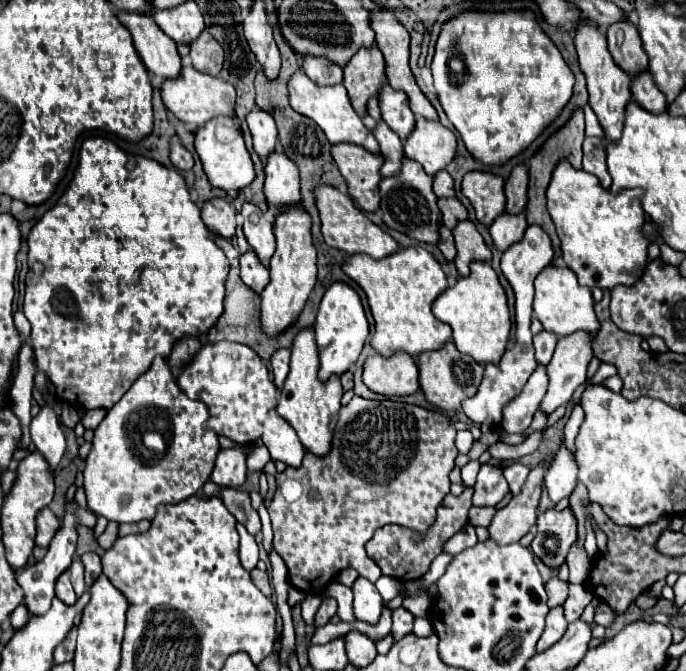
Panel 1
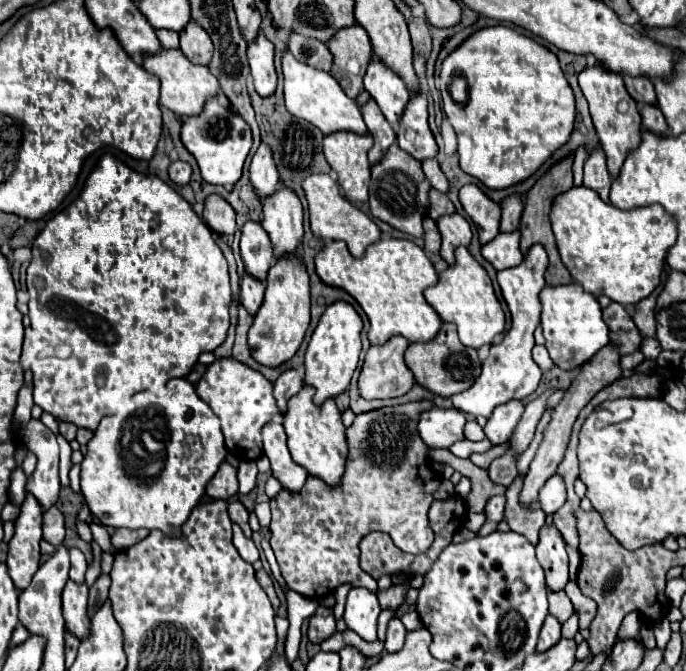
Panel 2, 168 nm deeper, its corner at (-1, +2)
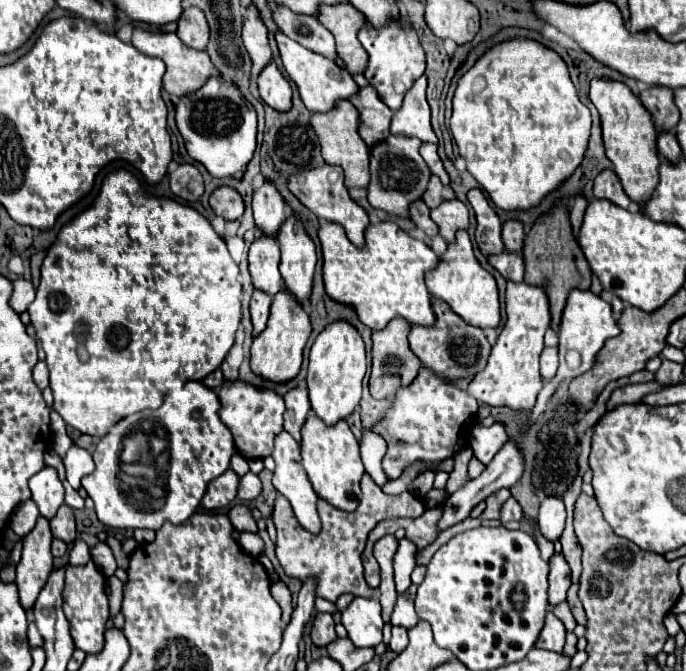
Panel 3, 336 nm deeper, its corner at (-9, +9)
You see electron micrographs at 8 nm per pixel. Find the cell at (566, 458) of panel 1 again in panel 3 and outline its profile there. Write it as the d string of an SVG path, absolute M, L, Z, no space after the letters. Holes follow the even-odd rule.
M547 496L541 502L541 510L539 510L539 516L537 516L537 522L539 522L543 536L555 542L563 532L565 516L567 516L567 512L565 512L563 498L561 496Z

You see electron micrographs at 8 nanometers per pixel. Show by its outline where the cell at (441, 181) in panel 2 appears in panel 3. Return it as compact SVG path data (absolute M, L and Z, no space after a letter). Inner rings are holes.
M423 144L423 146L421 146L421 156L423 156L423 160L427 162L429 170L431 170L435 176L439 176L443 184L449 184L449 174L445 172L443 162L441 162L441 158L439 158L439 154L437 154L437 144Z

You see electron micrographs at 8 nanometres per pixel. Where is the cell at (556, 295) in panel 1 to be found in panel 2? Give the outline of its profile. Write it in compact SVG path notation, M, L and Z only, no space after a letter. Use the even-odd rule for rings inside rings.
M575 281L569 285L545 287L541 291L541 305L543 305L541 327L545 335L545 347L549 351L549 357L559 369L571 371L583 365L601 347L605 347L611 341L609 329L601 317L601 307L597 299L585 293L585 289L581 289L581 285L577 285Z

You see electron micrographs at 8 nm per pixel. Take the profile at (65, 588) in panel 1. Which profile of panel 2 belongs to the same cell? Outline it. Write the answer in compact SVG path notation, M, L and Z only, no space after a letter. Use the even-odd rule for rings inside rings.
M67 581L63 591L63 617L65 617L65 627L79 641L89 637L91 633L91 621L87 617L87 597L89 597L87 583L77 585L75 581Z

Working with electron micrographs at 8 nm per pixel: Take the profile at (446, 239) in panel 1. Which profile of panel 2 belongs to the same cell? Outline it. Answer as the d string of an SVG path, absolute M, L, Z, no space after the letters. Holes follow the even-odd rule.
M425 217L423 221L423 229L425 229L425 249L431 251L431 253L439 253L439 247L441 247L441 237L439 237L439 231L437 231L437 225L433 219Z

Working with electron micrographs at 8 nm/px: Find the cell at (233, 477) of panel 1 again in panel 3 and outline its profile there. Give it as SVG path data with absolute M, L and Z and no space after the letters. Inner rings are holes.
M229 468L225 474L221 474L221 478L215 478L209 484L205 498L201 500L201 506L207 508L207 510L227 506L231 500L235 500L237 486L239 486L239 476Z

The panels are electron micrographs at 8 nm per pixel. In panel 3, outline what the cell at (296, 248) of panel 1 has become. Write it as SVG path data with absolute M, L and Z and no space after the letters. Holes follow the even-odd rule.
M287 288L279 290L273 296L267 328L259 336L253 338L253 346L251 346L253 372L261 374L263 378L273 380L273 382L285 382L285 380L295 378L301 368L303 348L309 340L309 334L311 334L311 318L303 310L301 302L297 302L297 298Z

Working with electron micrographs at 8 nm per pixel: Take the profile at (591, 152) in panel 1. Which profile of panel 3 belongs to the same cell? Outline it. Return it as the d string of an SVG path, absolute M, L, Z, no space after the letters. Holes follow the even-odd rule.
M601 170L597 174L597 178L593 182L593 194L597 198L607 198L621 208L629 208L629 204L631 204L629 196L625 194L625 190L613 170Z

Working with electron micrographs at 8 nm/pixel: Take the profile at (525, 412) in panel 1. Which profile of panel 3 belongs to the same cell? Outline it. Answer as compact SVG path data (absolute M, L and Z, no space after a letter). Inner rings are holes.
M495 422L489 428L479 428L475 426L471 430L473 442L469 438L469 444L473 444L473 452L477 458L481 458L483 464L489 464L491 458L497 454L497 450L505 444L507 432L505 432L505 424L503 422Z

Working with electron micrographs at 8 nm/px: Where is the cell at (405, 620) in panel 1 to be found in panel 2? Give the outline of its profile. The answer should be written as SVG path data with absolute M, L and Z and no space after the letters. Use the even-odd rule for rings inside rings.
M391 619L387 625L387 639L385 639L385 651L395 653L403 647L405 641L405 627L401 623L401 619Z

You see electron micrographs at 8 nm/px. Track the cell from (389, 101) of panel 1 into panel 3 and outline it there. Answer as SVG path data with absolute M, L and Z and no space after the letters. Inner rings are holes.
M405 18L397 22L389 22L379 30L373 28L371 24L365 24L363 30L359 32L359 42L369 54L369 66L365 70L365 78L391 110L399 110L403 104L405 92L425 72L425 54L423 54L423 48L419 46L413 26Z

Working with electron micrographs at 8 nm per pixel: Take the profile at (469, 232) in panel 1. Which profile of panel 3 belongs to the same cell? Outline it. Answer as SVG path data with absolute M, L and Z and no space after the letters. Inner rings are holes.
M447 200L435 210L431 210L431 218L439 226L439 234L445 238L445 242L455 242L457 230L469 228L469 210L461 200Z

